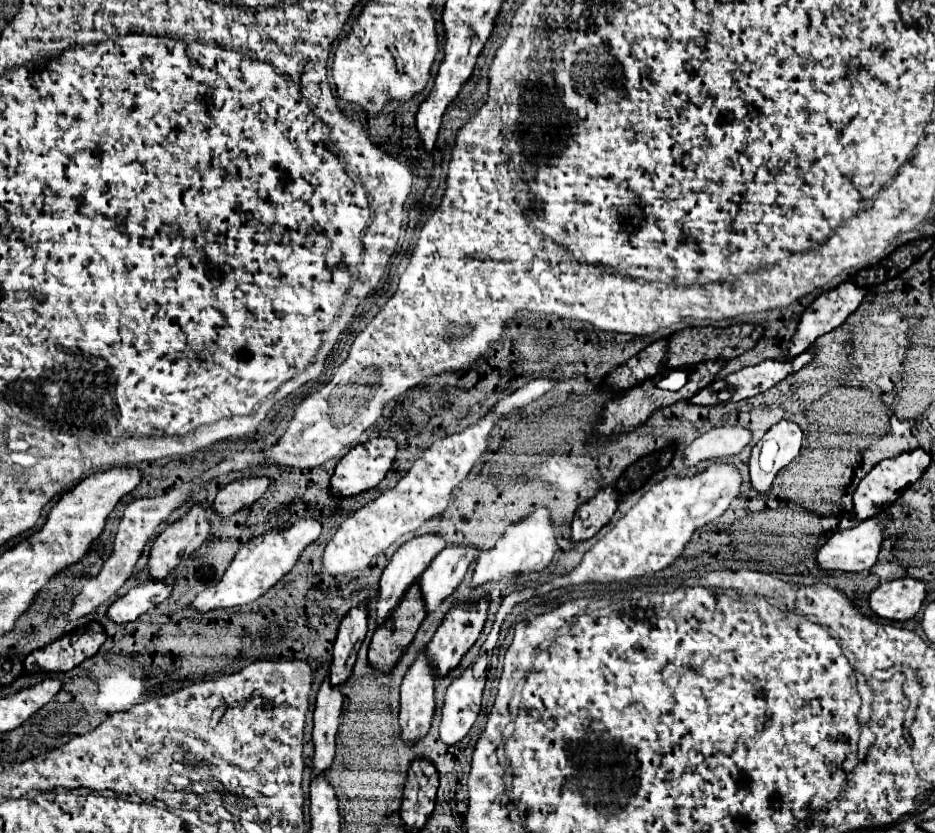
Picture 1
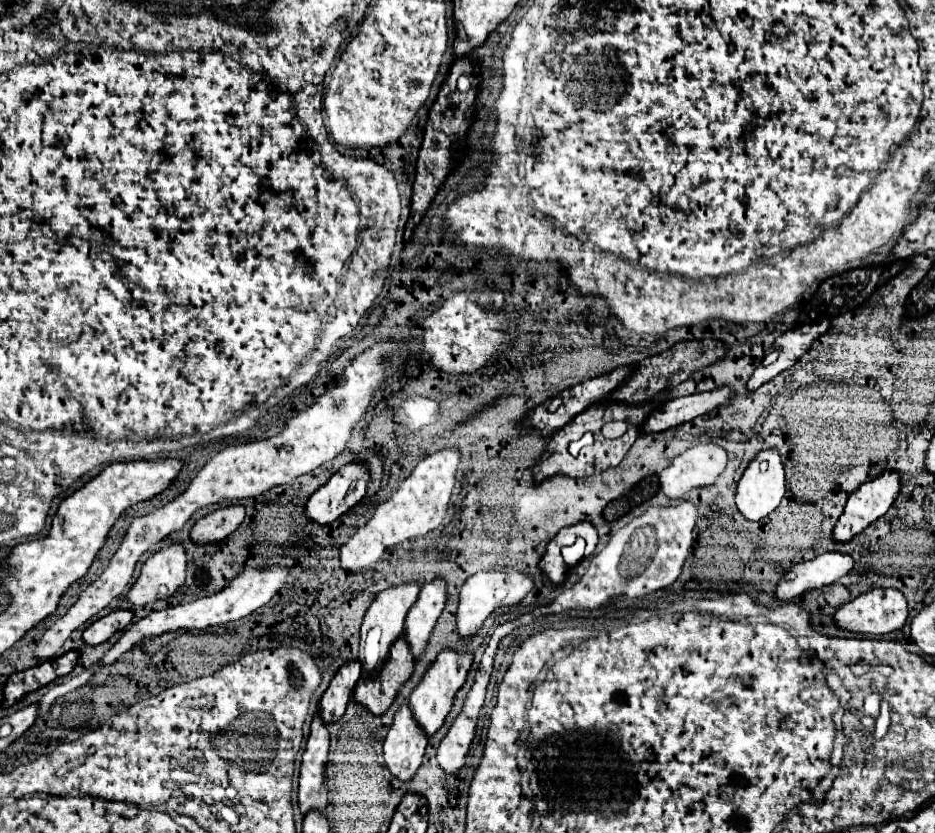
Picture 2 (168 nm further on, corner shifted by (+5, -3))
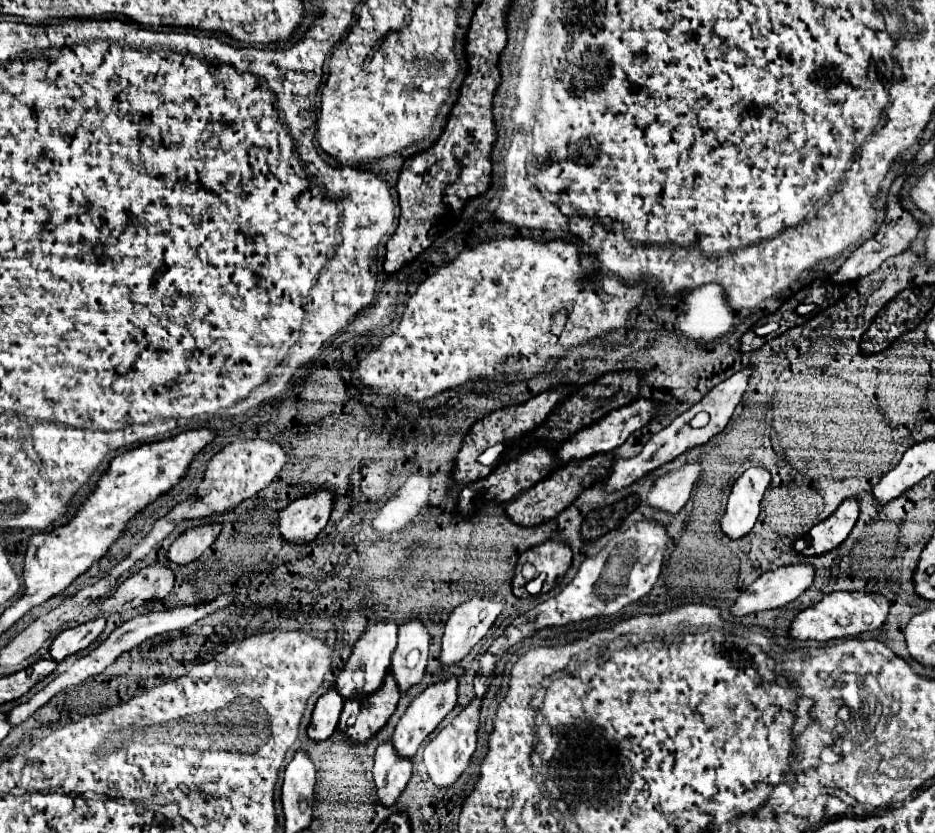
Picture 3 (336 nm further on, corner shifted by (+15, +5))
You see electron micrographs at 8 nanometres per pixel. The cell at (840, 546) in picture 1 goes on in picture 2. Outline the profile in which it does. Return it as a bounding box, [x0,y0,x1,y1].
[775,551,855,601]

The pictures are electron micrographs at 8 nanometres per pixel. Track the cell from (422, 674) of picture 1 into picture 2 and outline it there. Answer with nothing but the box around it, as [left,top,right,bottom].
[383,701,429,781]

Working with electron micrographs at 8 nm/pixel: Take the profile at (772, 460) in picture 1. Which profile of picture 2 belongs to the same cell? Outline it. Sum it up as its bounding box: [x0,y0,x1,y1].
[737,447,785,521]

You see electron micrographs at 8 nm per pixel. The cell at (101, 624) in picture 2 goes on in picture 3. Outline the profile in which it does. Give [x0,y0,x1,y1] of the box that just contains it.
[49,617,105,663]

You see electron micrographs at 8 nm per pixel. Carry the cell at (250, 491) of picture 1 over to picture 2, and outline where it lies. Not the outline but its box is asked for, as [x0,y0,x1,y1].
[191,505,245,543]

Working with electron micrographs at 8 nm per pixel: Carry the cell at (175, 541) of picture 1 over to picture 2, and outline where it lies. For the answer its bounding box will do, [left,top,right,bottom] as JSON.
[127,541,187,605]

